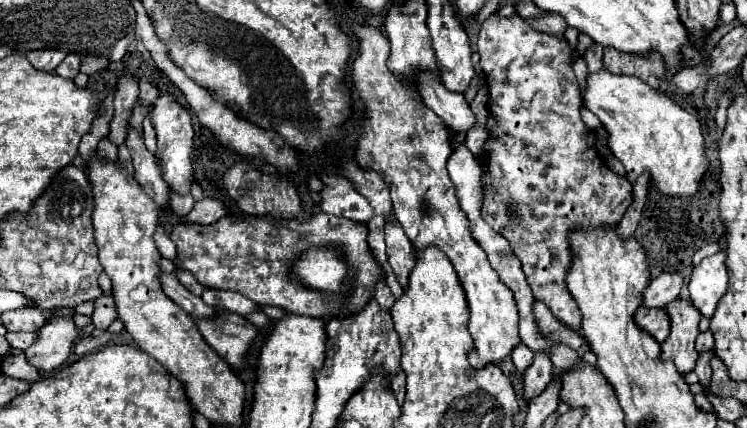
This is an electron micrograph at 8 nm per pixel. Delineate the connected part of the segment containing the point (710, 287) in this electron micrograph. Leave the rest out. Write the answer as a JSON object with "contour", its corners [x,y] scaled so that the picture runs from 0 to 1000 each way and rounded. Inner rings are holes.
{"contour":[[[965,584],[952,603],[944,603],[925,640],[922,654],[922,682],[928,715],[944,738],[952,743],[957,729],[960,706],[973,682],[976,640],[971,621],[973,593]]]}

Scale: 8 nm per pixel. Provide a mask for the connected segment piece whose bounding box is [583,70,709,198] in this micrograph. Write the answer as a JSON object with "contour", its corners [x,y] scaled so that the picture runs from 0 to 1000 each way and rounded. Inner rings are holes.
{"contour":[[[802,164],[786,178],[783,252],[802,271],[815,308],[815,341],[837,388],[839,421],[850,430],[861,402],[871,407],[880,449],[906,463],[928,463],[949,393],[941,308],[930,271],[906,248],[888,215],[869,206],[850,178],[823,178]]]}

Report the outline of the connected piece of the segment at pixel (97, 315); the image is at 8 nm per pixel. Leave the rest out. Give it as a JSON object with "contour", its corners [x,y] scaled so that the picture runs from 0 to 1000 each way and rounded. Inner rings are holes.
{"contour":[[[133,692],[127,701],[127,729],[122,738],[124,748],[124,762],[127,766],[135,766],[135,771],[143,771],[143,762],[157,743],[157,729],[154,729],[154,706],[151,706],[151,692]]]}

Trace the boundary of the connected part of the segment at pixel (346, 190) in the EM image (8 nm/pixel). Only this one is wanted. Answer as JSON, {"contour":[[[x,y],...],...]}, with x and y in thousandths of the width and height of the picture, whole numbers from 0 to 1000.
{"contour":[[[435,411],[435,444],[430,449],[430,491],[438,500],[470,509],[478,519],[494,519],[499,486],[494,472],[473,439],[473,430],[459,411]]]}

